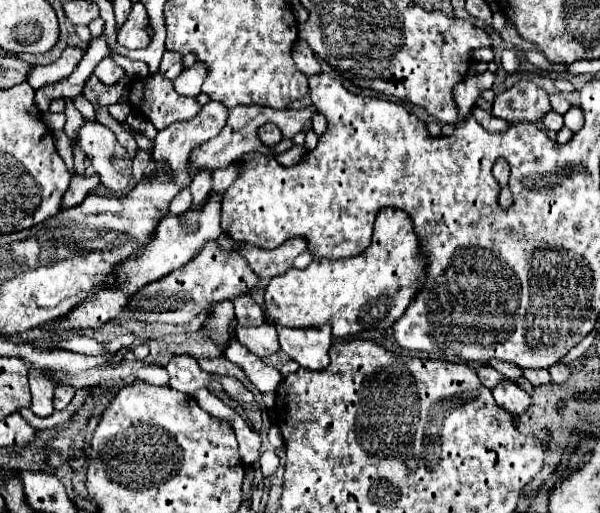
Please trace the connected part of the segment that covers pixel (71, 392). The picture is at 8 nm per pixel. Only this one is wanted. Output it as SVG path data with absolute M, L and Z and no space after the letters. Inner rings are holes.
M58 385L54 391L54 408L56 411L65 409L75 395L76 389L70 385Z

